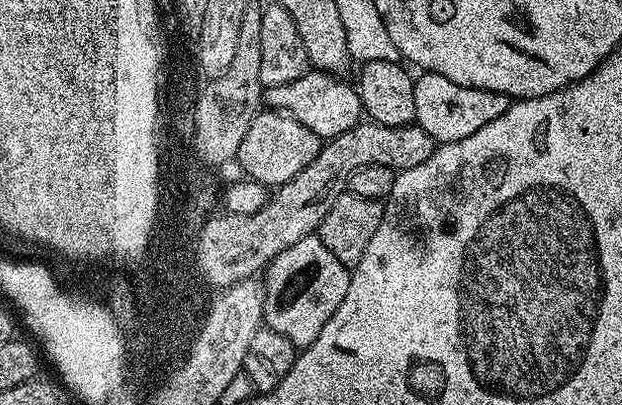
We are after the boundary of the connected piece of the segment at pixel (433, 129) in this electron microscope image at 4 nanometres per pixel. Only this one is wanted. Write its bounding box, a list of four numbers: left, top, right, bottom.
[414,72,511,145]

